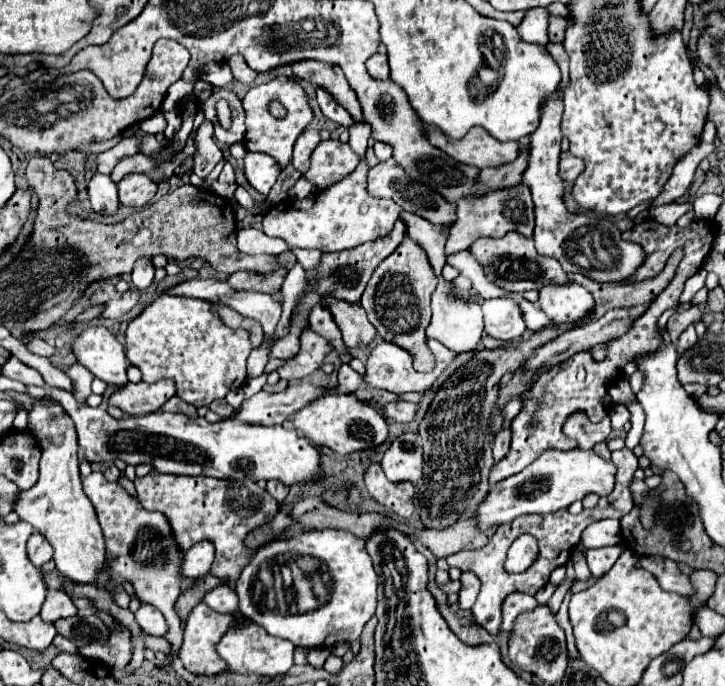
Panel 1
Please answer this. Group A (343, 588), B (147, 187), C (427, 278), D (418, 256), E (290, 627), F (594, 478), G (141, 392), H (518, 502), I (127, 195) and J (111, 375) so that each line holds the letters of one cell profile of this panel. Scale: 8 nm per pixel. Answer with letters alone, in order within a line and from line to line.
A E
B I
C D
F H
G
J

